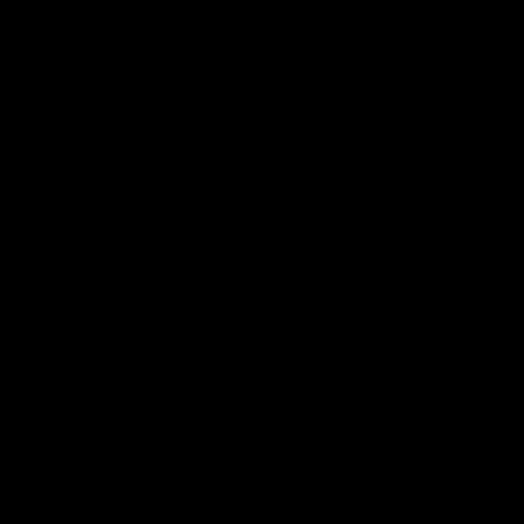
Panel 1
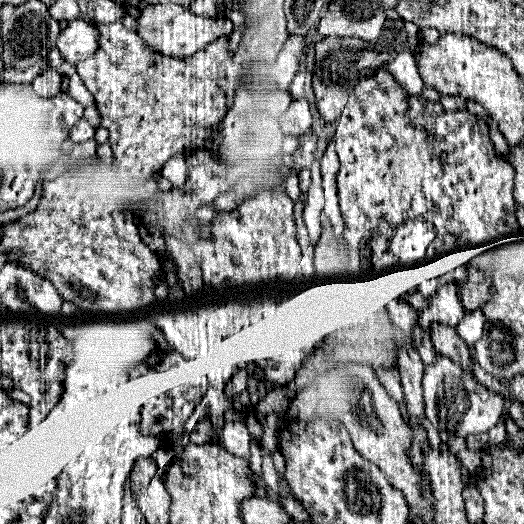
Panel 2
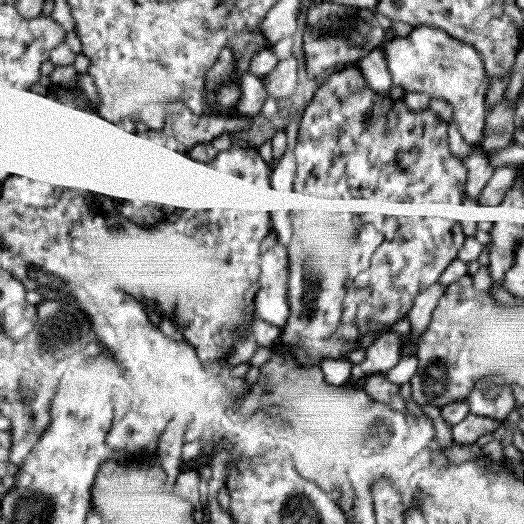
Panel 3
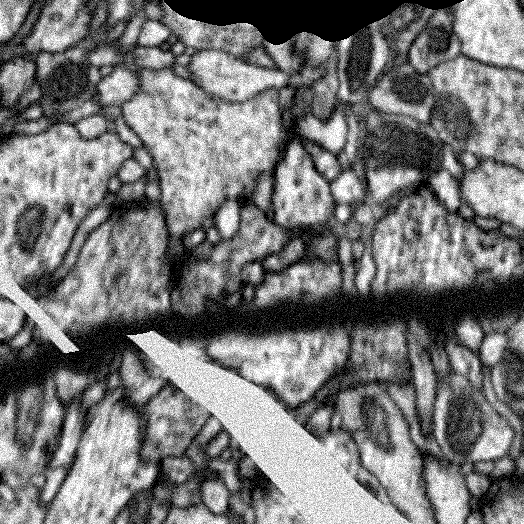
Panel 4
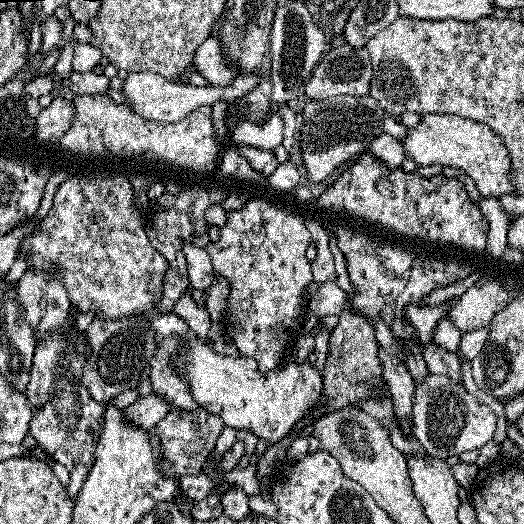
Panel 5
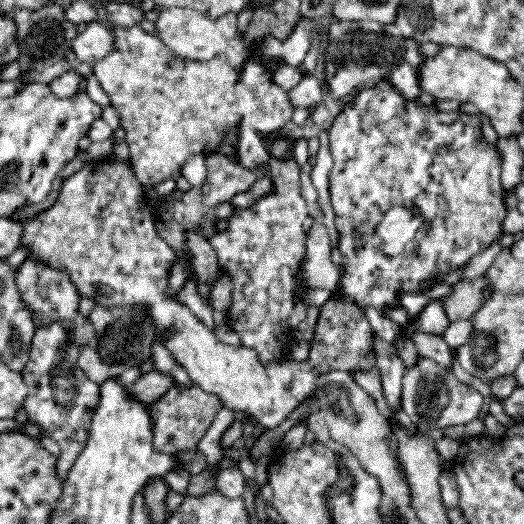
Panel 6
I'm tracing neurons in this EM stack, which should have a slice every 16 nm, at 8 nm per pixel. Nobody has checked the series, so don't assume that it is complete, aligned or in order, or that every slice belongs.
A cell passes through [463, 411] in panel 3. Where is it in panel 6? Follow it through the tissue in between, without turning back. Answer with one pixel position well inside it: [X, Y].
[503, 387]

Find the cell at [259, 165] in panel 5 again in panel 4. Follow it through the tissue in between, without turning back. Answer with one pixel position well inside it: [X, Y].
[328, 166]

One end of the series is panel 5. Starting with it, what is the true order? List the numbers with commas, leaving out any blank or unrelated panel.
5, 4, 6, 2, 3

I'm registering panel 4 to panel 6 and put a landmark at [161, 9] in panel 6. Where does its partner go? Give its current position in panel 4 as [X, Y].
[192, 51]

